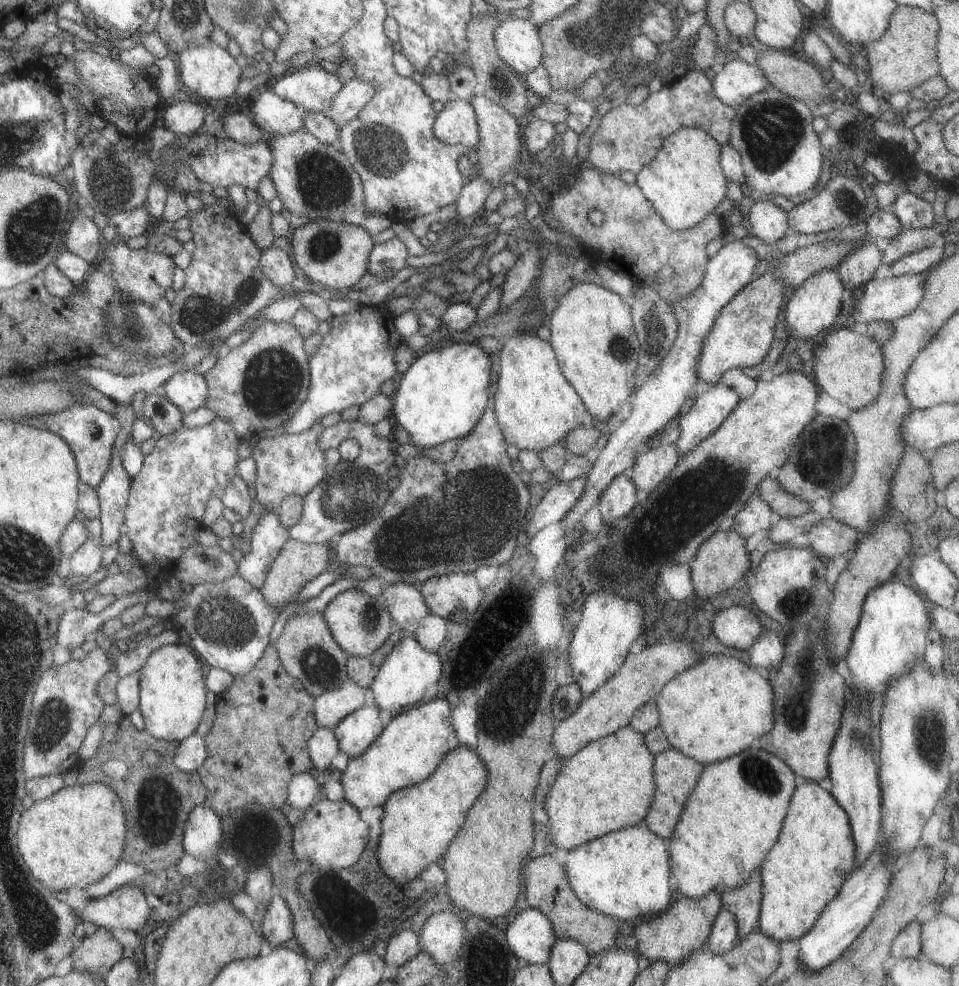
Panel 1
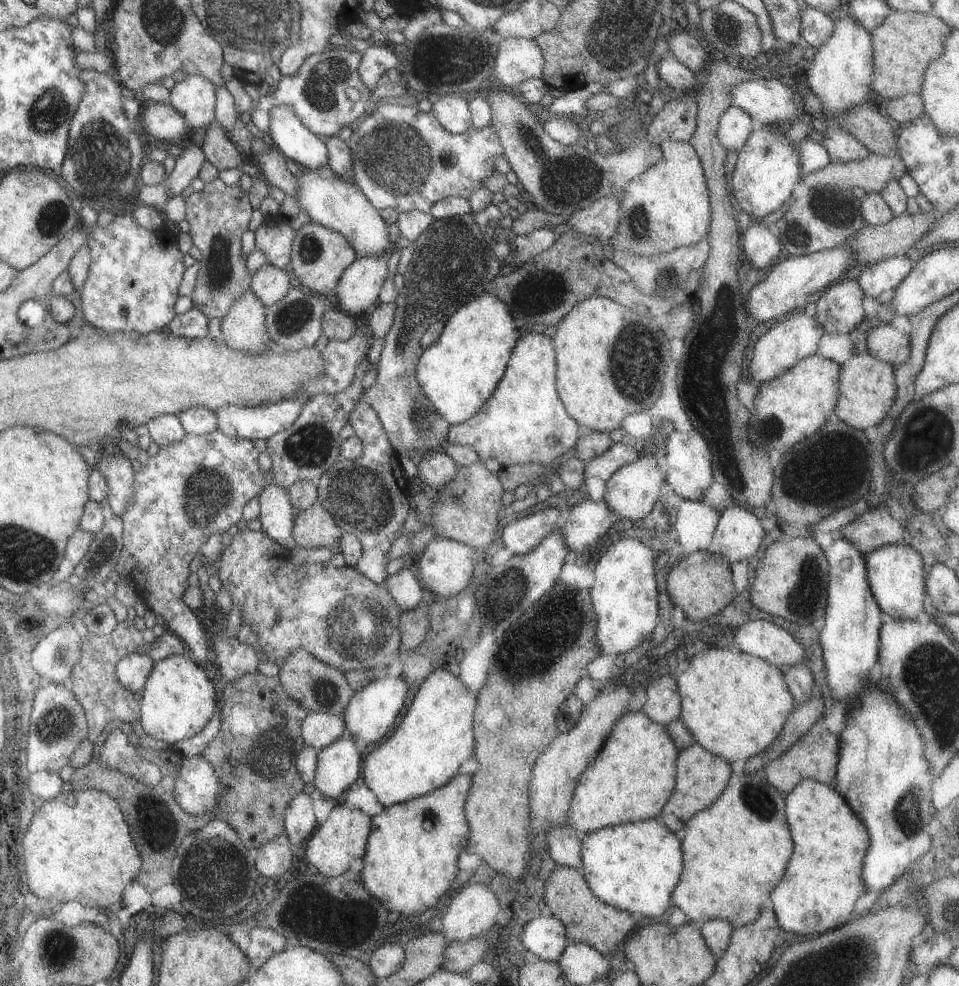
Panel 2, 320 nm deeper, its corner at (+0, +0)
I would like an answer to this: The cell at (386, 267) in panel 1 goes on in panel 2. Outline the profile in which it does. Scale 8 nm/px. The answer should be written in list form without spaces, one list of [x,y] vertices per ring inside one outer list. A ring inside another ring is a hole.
[[[387,254],[356,258],[338,278],[334,288],[334,306],[350,316],[357,316],[375,304],[381,285],[388,275],[386,260]]]

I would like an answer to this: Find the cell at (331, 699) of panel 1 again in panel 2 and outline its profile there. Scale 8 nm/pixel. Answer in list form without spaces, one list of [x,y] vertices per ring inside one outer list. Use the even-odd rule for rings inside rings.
[[[308,711],[300,724],[300,735],[305,747],[319,752],[343,733],[341,715]]]

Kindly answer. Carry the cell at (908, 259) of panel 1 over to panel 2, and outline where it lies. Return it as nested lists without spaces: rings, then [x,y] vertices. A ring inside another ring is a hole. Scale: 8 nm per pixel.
[[[890,256],[867,264],[856,281],[865,297],[876,299],[881,292],[893,290],[907,276],[913,265],[906,256]]]

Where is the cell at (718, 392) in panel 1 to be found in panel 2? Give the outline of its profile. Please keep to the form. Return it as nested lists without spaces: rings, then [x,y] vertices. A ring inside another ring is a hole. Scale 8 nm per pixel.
[[[693,428],[684,433],[675,430],[669,432],[661,463],[666,465],[665,482],[679,498],[701,501],[704,491],[711,484],[712,468],[710,452],[700,432]]]

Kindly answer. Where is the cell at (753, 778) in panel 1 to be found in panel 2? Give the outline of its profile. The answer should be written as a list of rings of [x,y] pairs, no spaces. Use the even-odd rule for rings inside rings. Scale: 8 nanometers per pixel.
[[[736,760],[730,764],[732,768],[729,780],[723,792],[717,797],[715,802],[712,802],[707,808],[702,811],[696,812],[685,824],[681,830],[675,834],[680,840],[682,850],[682,871],[671,892],[671,904],[674,907],[679,908],[685,915],[687,922],[692,924],[701,924],[711,919],[721,919],[727,921],[729,924],[737,929],[740,926],[752,923],[757,916],[759,916],[760,910],[765,906],[769,900],[770,892],[780,882],[784,876],[786,870],[786,864],[792,855],[792,838],[790,836],[790,830],[784,815],[784,796],[780,792],[777,792],[773,785],[767,784],[764,779],[764,774],[761,769],[752,773],[745,773],[743,771],[744,761]]]

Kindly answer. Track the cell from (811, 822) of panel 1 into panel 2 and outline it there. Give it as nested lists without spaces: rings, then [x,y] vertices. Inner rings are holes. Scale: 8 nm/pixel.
[[[803,779],[799,784],[796,784],[785,796],[784,796],[784,815],[790,830],[790,836],[792,838],[792,855],[786,864],[786,870],[784,876],[780,882],[770,892],[768,905],[773,909],[777,924],[781,929],[787,932],[792,932],[796,936],[813,936],[813,934],[819,934],[819,932],[825,932],[833,927],[839,926],[847,920],[848,916],[852,913],[855,901],[866,892],[865,885],[861,878],[861,865],[864,857],[864,852],[867,850],[869,840],[868,832],[863,826],[863,823],[855,816],[855,813],[849,808],[848,804],[844,801],[844,798],[828,784],[817,782],[813,779]]]

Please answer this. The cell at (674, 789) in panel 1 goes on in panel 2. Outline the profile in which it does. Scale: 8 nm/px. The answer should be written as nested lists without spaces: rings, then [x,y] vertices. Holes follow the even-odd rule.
[[[679,719],[672,720],[664,729],[679,752],[674,764],[676,775],[671,796],[663,806],[663,812],[655,820],[659,820],[663,826],[676,834],[696,812],[702,811],[717,800],[726,787],[732,768],[722,758],[700,747]]]

